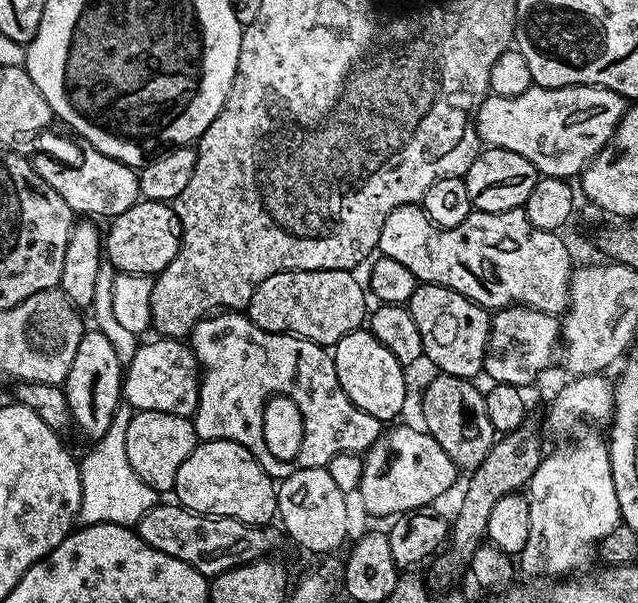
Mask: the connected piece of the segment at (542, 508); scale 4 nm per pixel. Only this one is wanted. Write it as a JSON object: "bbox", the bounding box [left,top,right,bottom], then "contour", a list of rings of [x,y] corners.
{"bbox":[518,431,622,581],"contour":[[[588,431],[585,435],[578,436],[573,443],[568,443],[549,455],[547,452],[541,458],[534,477],[526,484],[526,498],[530,509],[530,537],[526,537],[526,545],[518,556],[519,570],[528,575],[545,575],[548,581],[583,572],[587,568],[584,566],[592,558],[597,558],[600,542],[614,533],[622,523],[605,436]]]}

